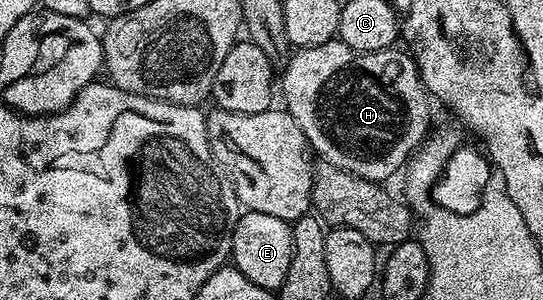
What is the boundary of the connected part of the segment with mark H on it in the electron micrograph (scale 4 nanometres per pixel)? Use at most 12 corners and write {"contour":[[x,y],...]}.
{"contour":[[297,49],[284,102],[327,165],[387,183],[430,133],[416,61]]}

